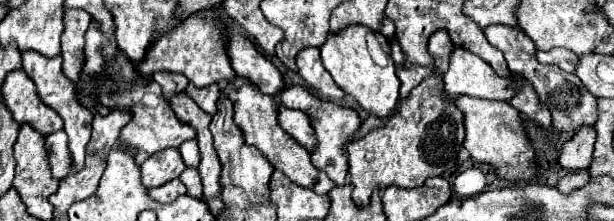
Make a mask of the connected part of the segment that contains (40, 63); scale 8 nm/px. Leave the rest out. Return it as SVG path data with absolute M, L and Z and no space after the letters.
M22 52L22 62L24 62L22 68L26 70L26 74L34 80L42 102L44 102L46 106L50 106L52 110L56 110L56 112L62 116L62 120L64 120L64 132L68 134L70 152L72 152L72 172L70 172L70 174L76 174L76 172L82 170L82 166L84 166L86 144L88 144L88 140L90 140L92 112L88 112L88 108L82 108L82 104L76 100L74 82L64 76L60 56L48 58L48 56L40 56L38 52Z

